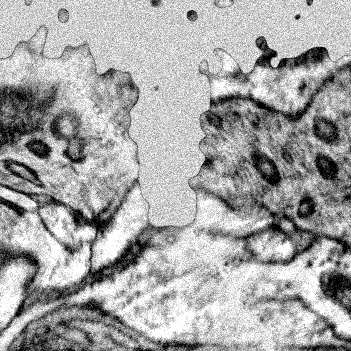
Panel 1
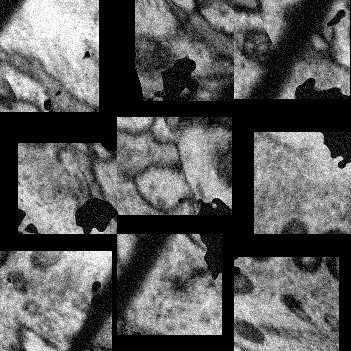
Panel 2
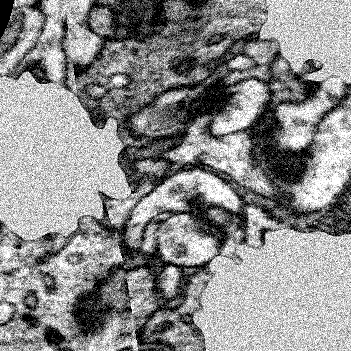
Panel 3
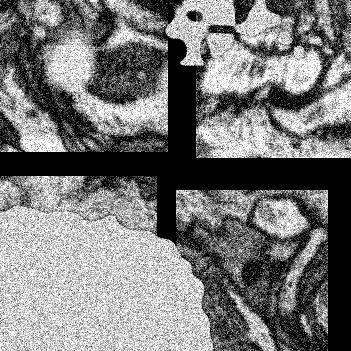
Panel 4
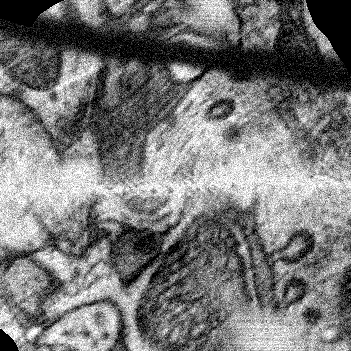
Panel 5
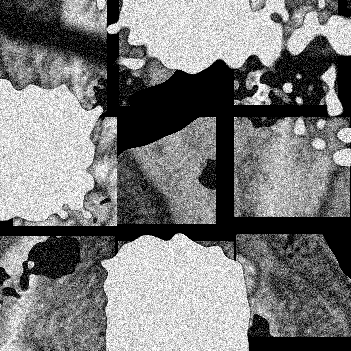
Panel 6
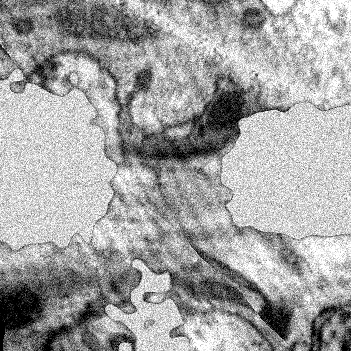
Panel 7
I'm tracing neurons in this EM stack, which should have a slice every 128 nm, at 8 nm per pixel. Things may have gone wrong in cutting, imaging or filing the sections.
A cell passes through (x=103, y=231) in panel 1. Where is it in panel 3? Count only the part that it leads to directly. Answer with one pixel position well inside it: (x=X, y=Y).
(x=192, y=190)

